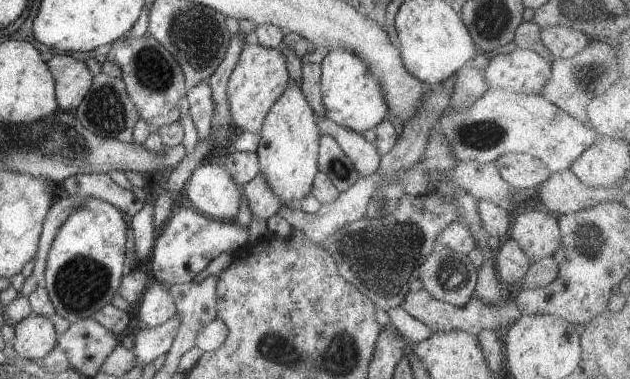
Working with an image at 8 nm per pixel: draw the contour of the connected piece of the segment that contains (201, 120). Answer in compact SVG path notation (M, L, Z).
M202 81L198 85L188 89L186 102L189 114L198 131L199 139L208 139L212 131L212 115L214 115L214 99L212 99L212 87L208 81Z

